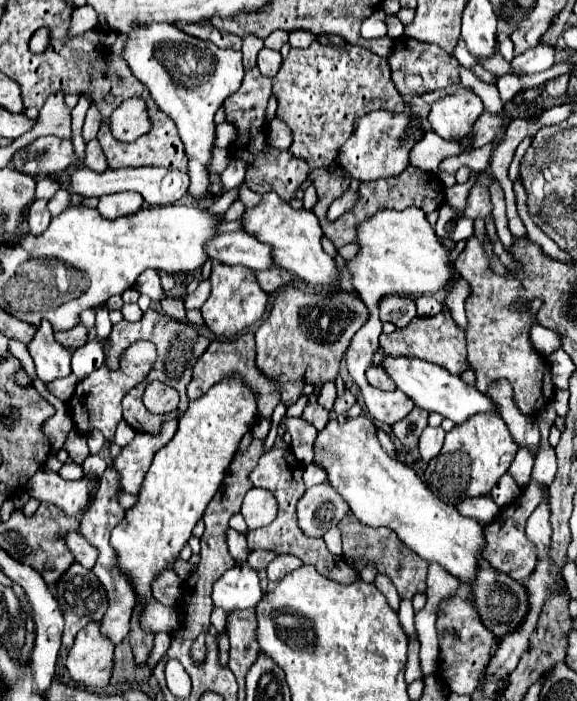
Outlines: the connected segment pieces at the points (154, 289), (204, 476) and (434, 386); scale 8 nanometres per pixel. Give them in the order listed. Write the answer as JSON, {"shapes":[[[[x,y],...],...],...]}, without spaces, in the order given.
{"shapes":[[[[145,269],[139,277],[137,277],[137,283],[133,285],[135,291],[139,293],[145,293],[151,297],[153,303],[159,303],[161,299],[165,299],[167,295],[163,293],[163,287],[161,287],[161,281],[159,281],[159,273],[153,271],[153,269]]],[[[223,377],[203,397],[191,401],[187,411],[179,417],[179,427],[177,427],[175,437],[163,449],[159,449],[155,453],[151,469],[149,469],[149,473],[143,481],[143,487],[139,491],[139,503],[135,507],[131,507],[127,511],[125,519],[113,529],[111,545],[117,551],[117,557],[121,563],[119,567],[121,567],[121,571],[129,573],[129,577],[133,579],[135,595],[145,605],[145,611],[141,615],[141,625],[145,631],[153,631],[153,633],[175,631],[181,625],[181,611],[179,609],[161,605],[153,599],[151,581],[155,579],[157,571],[161,571],[167,565],[173,565],[181,547],[189,541],[191,529],[201,519],[207,503],[213,499],[215,491],[219,489],[219,485],[225,477],[225,471],[227,471],[229,463],[233,461],[233,455],[239,449],[243,435],[251,431],[255,419],[257,419],[257,399],[255,399],[255,393],[249,387],[249,383],[241,377]]],[[[379,347],[371,359],[371,365],[381,367],[393,379],[395,387],[399,391],[403,391],[417,407],[439,413],[457,425],[465,423],[471,415],[495,411],[495,405],[491,403],[491,399],[485,393],[477,391],[477,387],[467,385],[461,377],[455,377],[449,371],[445,371],[443,367],[427,363],[423,359],[413,359],[413,357],[405,357],[405,355],[391,357],[391,355],[385,355],[385,351],[381,351],[381,347]]]]}

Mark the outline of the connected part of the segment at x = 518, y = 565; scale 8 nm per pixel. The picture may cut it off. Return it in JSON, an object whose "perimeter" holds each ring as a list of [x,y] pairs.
{"perimeter":[[[529,483],[525,487],[525,491],[521,493],[521,497],[509,505],[507,509],[503,509],[503,513],[499,513],[489,527],[483,529],[485,535],[485,545],[483,545],[483,557],[485,561],[489,561],[497,571],[503,571],[507,575],[511,575],[513,579],[527,579],[533,573],[533,567],[537,567],[537,549],[533,547],[533,543],[529,543],[527,535],[525,535],[525,523],[529,519],[529,515],[547,499],[547,491],[543,485],[539,483]]]}

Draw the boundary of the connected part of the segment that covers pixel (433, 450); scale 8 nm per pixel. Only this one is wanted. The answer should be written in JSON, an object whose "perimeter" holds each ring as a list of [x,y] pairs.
{"perimeter":[[[427,427],[421,433],[419,457],[421,457],[423,463],[429,463],[433,457],[439,455],[439,451],[443,447],[443,437],[445,437],[445,431],[441,427]]]}

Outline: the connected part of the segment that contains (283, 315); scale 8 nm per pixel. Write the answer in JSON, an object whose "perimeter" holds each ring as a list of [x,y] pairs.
{"perimeter":[[[295,287],[279,289],[269,317],[255,331],[257,367],[275,381],[283,383],[283,403],[293,405],[307,383],[319,385],[337,377],[339,363],[355,331],[365,323],[367,307],[351,293],[333,297],[305,293]]]}

